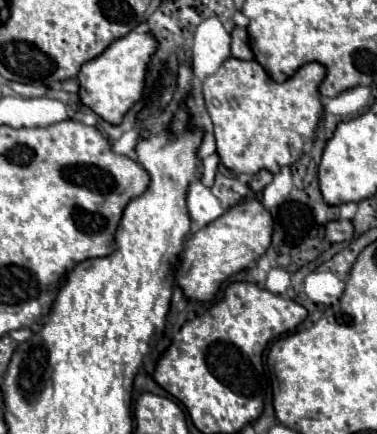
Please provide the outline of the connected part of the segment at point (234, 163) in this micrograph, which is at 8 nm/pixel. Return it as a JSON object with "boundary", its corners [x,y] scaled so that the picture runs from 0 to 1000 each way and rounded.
{"boundary":[[[599,136],[536,196],[546,251],[568,283],[573,348],[594,385],[626,403],[674,403],[690,389],[737,399],[748,385],[785,376],[806,329],[833,316],[849,283],[854,233],[844,200],[859,173],[865,154],[854,145],[812,145],[769,182],[732,191],[684,141]]]}

